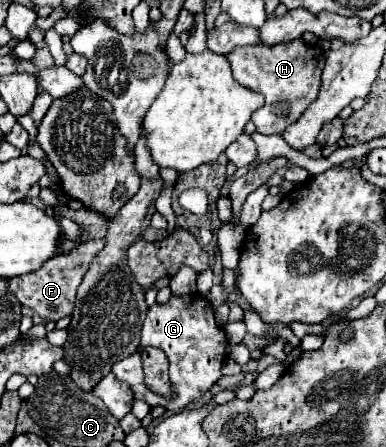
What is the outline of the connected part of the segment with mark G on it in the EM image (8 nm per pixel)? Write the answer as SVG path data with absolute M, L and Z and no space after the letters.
M188 294L188 296L172 296L168 304L152 304L146 316L146 322L142 326L142 346L156 346L162 348L170 360L170 382L172 390L176 392L176 398L164 398L160 394L154 394L146 388L144 384L144 374L142 374L142 358L140 354L132 354L112 366L112 372L116 378L122 382L128 382L136 394L136 400L144 400L150 406L162 406L170 412L180 410L196 400L200 400L222 376L220 368L226 358L226 348L228 348L228 338L216 326L214 320L214 310L206 302L204 296L198 294Z

